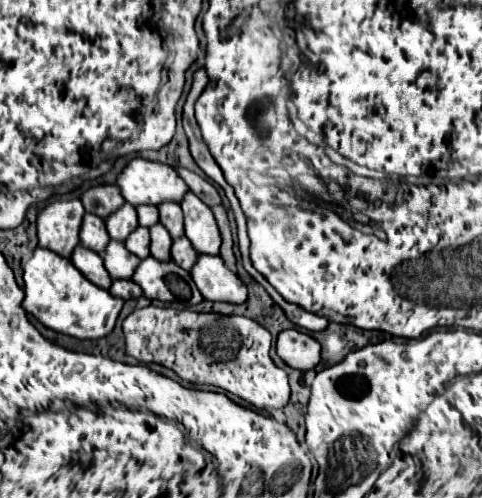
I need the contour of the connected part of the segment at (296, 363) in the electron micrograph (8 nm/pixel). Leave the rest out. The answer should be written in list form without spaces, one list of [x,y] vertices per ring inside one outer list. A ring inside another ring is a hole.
[[[282,330],[276,342],[276,354],[290,366],[300,372],[312,370],[320,362],[320,344],[304,332]]]

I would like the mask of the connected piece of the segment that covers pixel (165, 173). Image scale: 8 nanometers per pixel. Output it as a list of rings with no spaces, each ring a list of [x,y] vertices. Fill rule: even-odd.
[[[134,158],[124,172],[118,176],[118,186],[126,202],[132,206],[140,204],[164,204],[182,202],[188,192],[188,184],[176,174],[172,166]]]

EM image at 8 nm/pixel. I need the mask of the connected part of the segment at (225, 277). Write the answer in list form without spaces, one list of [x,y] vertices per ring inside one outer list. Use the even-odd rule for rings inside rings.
[[[200,254],[190,274],[204,300],[244,304],[248,298],[244,282],[224,266],[220,256]]]

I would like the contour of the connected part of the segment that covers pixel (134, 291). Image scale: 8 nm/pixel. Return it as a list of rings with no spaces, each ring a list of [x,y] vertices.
[[[114,280],[110,286],[112,296],[122,298],[122,300],[130,300],[130,298],[140,298],[142,296],[142,288],[132,282],[132,280]]]

